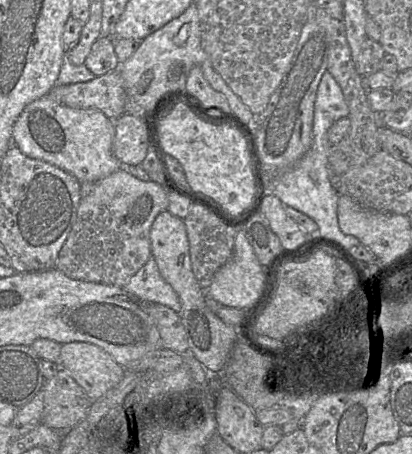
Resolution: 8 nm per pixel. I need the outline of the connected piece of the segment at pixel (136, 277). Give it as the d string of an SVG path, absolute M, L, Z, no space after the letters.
M151 256L144 266L135 273L123 287L125 291L138 298L162 304L176 313L181 310L177 293L161 276L155 259Z

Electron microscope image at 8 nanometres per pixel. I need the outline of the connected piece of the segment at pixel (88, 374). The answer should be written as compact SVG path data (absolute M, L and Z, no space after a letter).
M79 341L62 344L59 366L71 375L92 401L118 385L126 373L126 369L102 348Z

